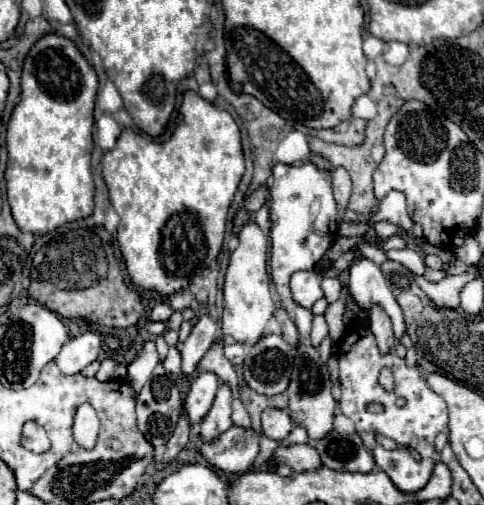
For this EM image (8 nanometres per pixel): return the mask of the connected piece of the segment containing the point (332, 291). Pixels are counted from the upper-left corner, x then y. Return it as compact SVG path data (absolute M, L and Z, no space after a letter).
M322 279L322 291L324 291L324 299L328 303L334 303L340 297L342 283L338 279Z

